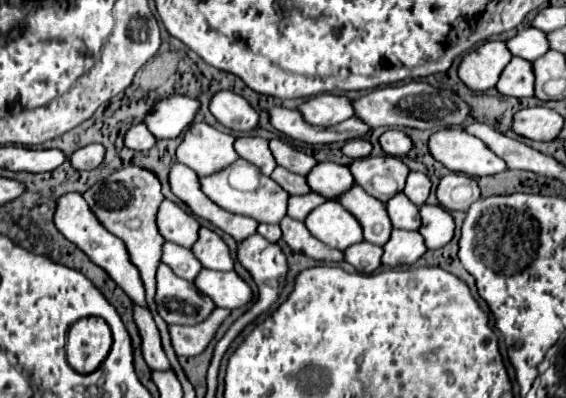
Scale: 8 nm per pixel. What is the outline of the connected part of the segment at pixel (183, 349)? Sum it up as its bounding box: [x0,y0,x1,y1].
[170,308,230,356]

